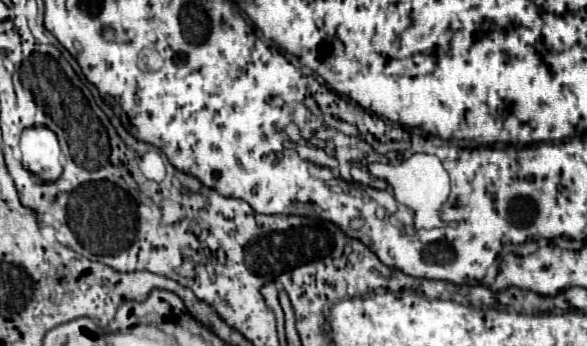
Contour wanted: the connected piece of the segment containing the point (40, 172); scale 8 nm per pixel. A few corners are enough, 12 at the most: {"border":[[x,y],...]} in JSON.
{"border":[[46,127],[20,139],[22,167],[44,183],[62,175],[60,145]]}

